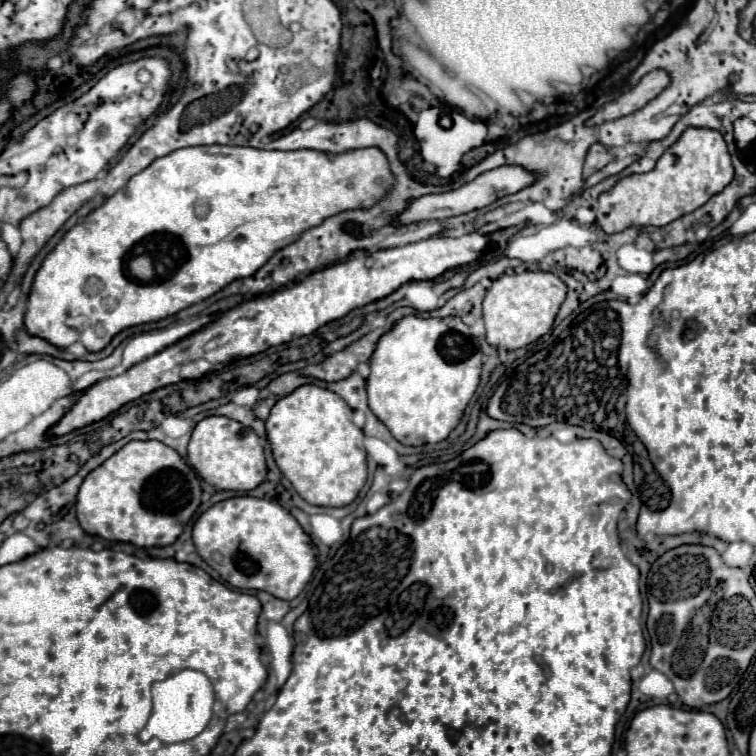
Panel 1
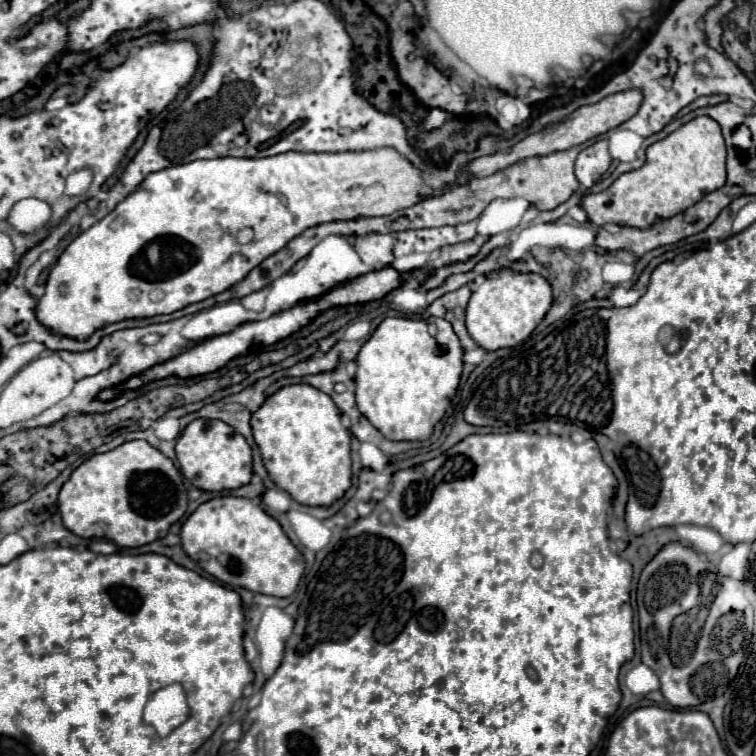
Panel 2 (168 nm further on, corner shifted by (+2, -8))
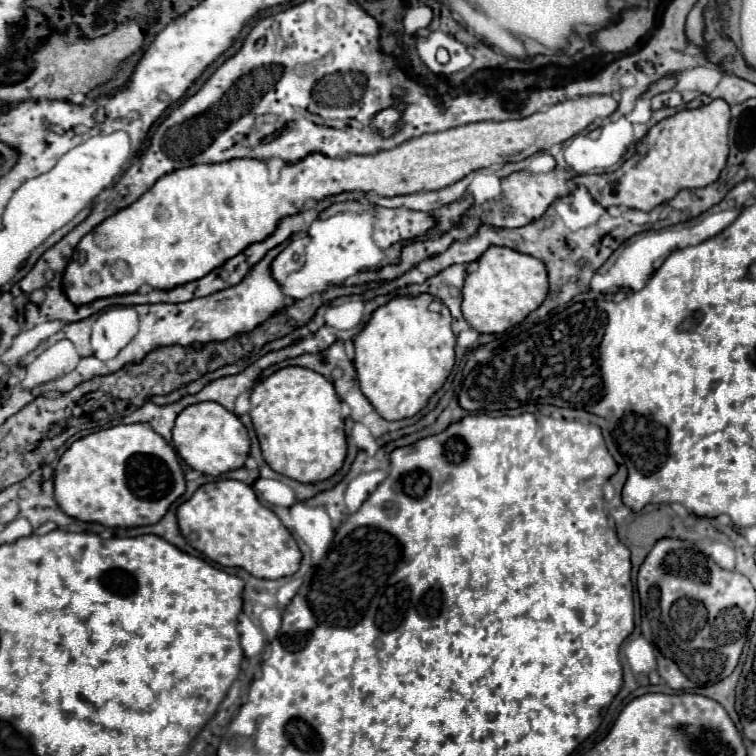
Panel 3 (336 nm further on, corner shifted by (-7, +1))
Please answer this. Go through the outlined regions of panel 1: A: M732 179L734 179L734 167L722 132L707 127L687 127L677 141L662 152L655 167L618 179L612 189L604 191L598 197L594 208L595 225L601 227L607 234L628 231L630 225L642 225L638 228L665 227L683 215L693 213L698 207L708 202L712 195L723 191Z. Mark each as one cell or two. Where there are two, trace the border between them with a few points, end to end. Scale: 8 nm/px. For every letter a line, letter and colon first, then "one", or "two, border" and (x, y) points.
A: one

